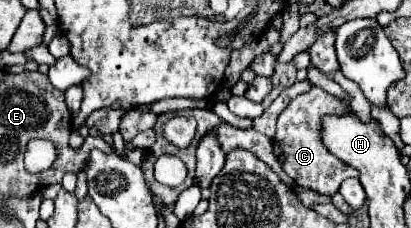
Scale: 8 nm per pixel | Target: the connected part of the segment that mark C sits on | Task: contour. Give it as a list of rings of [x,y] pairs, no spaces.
[[[312,86],[310,92],[294,98],[288,104],[288,108],[280,114],[278,130],[276,130],[276,138],[274,138],[274,152],[278,154],[280,164],[284,166],[286,174],[298,186],[316,190],[326,196],[334,196],[346,178],[358,176],[358,172],[354,168],[350,168],[350,166],[342,164],[338,158],[334,158],[322,142],[322,118],[328,114],[348,114],[348,112],[350,112],[348,104],[326,94],[322,88]]]

